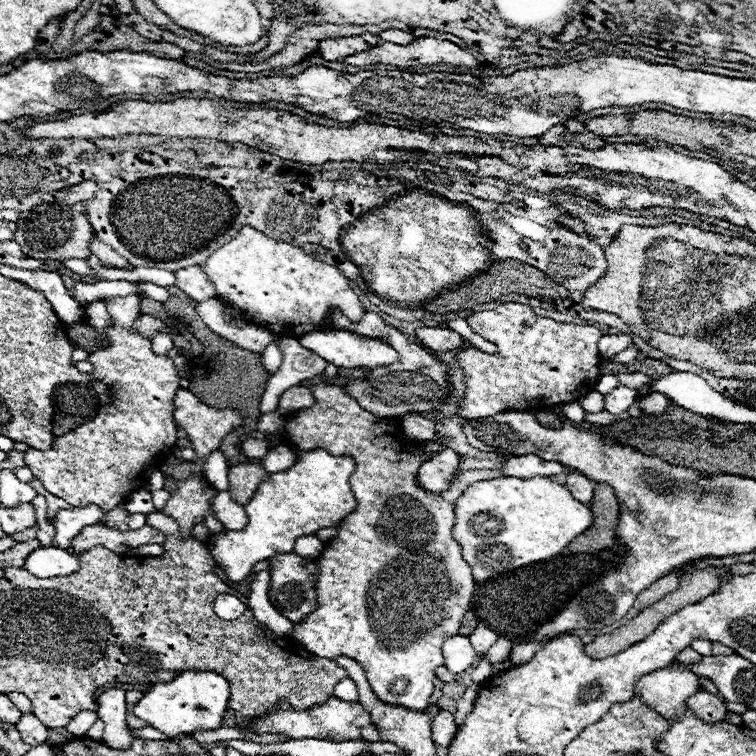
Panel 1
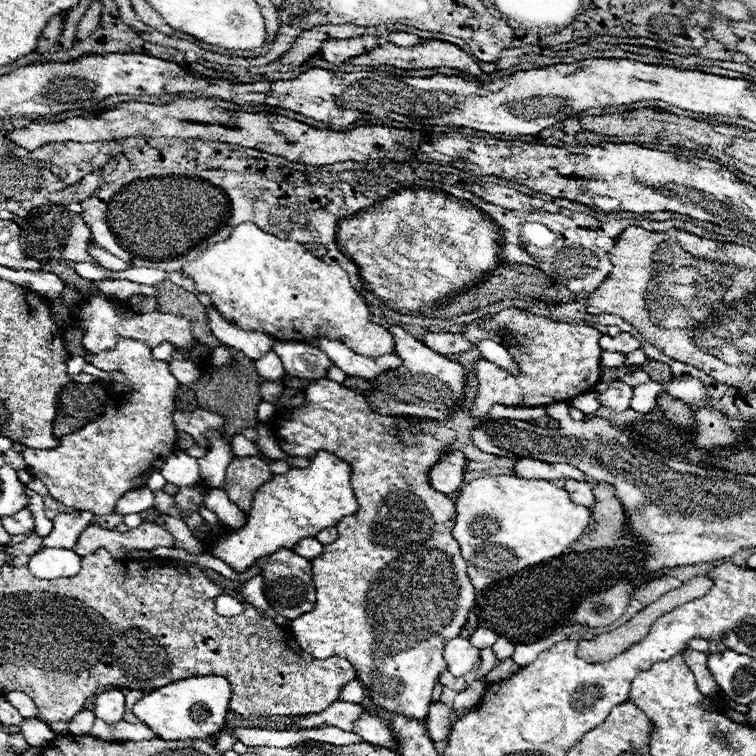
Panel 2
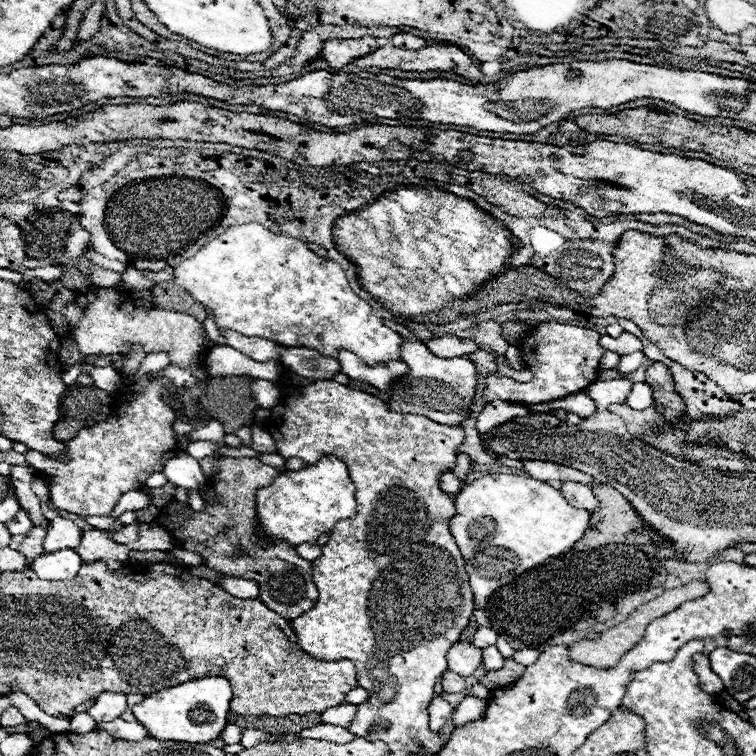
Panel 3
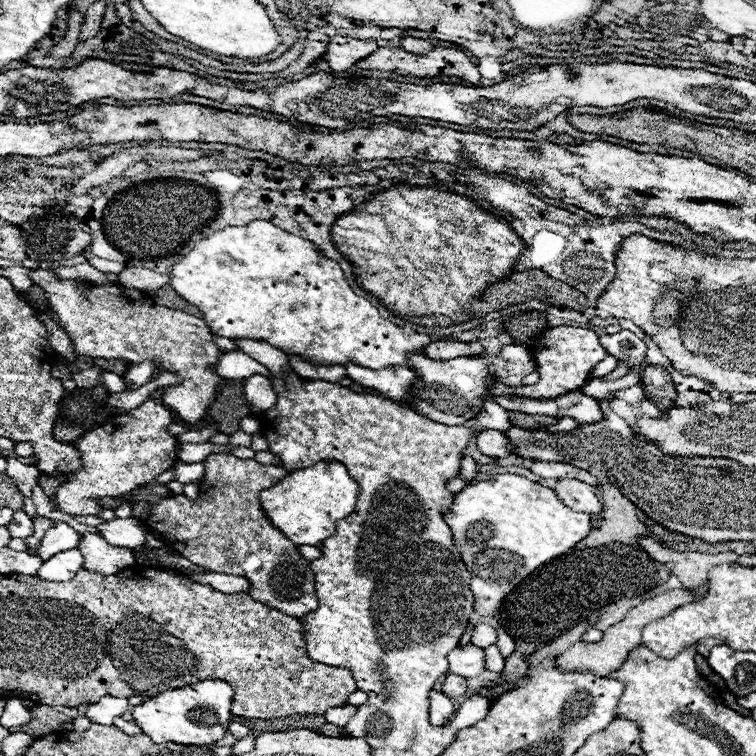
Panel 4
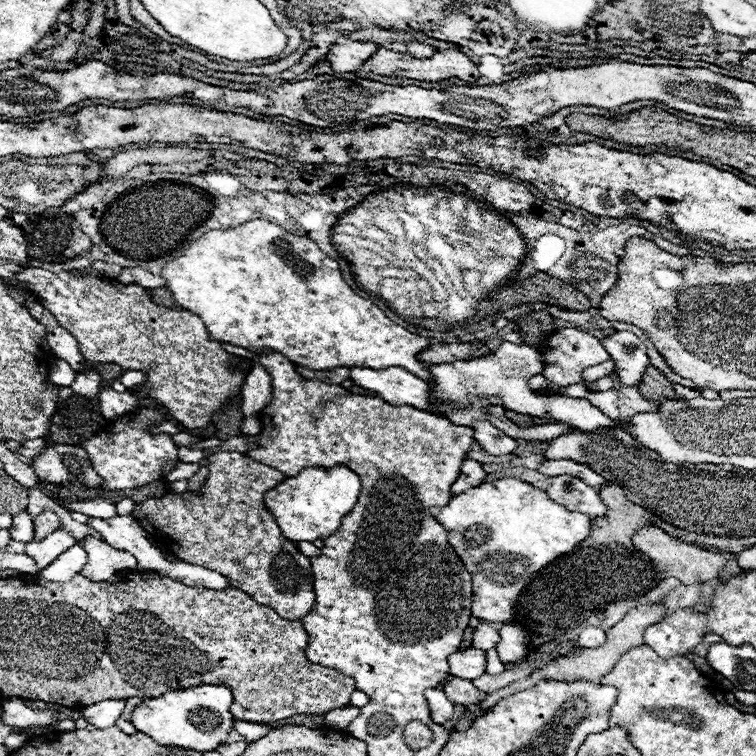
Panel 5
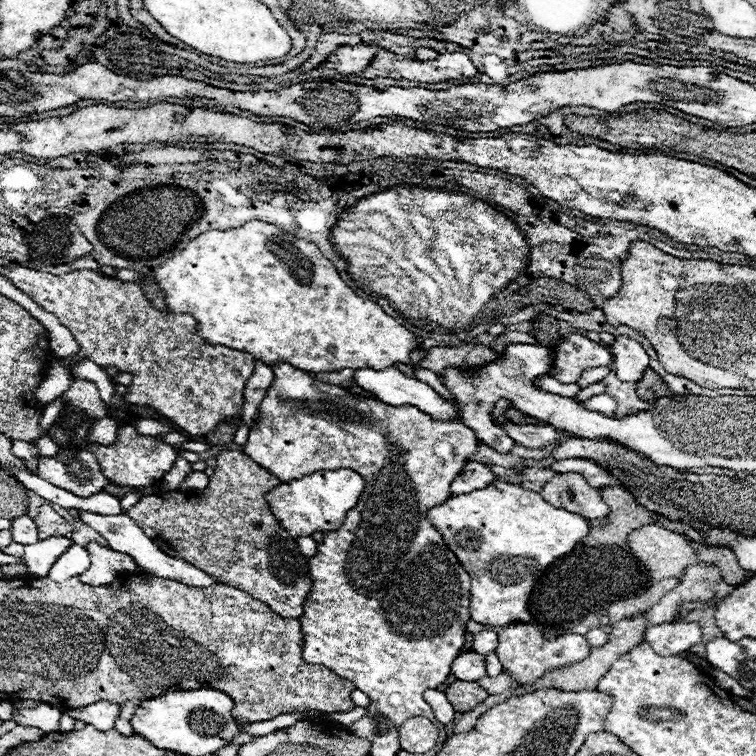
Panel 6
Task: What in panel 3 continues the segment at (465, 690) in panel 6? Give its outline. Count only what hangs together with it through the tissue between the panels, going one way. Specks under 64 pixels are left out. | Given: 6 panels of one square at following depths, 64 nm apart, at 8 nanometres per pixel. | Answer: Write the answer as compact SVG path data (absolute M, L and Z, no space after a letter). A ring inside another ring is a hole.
M446 670L446 674L442 674L440 684L442 684L444 692L454 692L454 694L458 694L458 692L464 692L464 690L466 690L464 678L458 676L458 674L454 674L454 672L448 672L448 670Z

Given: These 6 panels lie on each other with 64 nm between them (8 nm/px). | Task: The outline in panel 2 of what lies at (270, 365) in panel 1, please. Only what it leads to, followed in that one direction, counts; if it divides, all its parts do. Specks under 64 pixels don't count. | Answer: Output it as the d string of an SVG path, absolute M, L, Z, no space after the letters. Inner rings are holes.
M270 350L266 356L256 360L254 368L256 368L260 376L268 381L278 381L277 379L280 379L285 374L283 364L274 350Z

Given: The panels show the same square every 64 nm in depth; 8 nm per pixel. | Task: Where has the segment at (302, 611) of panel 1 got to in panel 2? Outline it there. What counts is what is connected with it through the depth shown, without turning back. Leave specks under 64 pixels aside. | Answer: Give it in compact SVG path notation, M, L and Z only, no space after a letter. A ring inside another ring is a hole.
M278 550L266 558L258 560L258 566L262 568L262 576L266 576L266 598L282 614L284 618L298 618L310 610L314 610L314 600L316 600L316 588L312 580L312 562L298 556L292 550Z

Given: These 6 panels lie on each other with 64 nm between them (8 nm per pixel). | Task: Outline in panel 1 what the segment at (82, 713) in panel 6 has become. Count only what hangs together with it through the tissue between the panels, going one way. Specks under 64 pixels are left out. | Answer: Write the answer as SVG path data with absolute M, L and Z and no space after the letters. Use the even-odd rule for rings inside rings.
M110 688L98 698L98 716L104 722L104 736L100 738L102 744L114 750L130 748L134 736L126 724L126 694L120 688Z

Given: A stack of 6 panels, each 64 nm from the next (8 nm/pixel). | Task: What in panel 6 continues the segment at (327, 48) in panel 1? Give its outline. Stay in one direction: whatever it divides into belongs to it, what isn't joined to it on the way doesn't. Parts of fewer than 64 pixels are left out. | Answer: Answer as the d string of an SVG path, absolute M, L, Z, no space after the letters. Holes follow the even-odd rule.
M356 44L356 46L340 46L328 56L328 62L334 64L334 70L340 74L358 74L364 66L370 64L370 58L376 54L376 46L370 44Z

